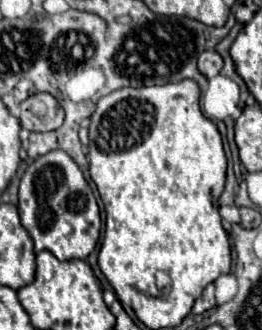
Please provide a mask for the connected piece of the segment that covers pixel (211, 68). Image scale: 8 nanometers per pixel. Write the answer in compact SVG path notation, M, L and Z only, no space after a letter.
M205 50L201 56L199 56L199 70L201 74L205 74L207 78L213 78L221 72L223 68L223 58L221 54L217 54L215 50Z

